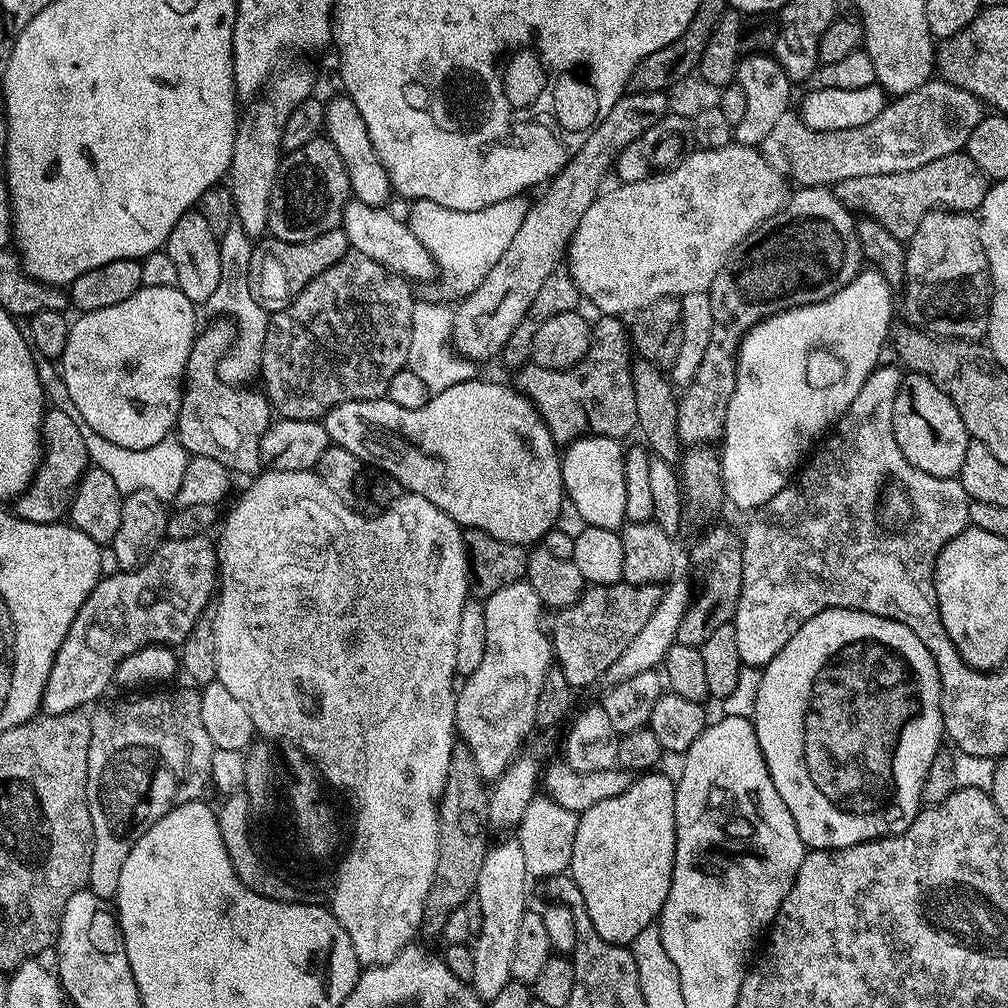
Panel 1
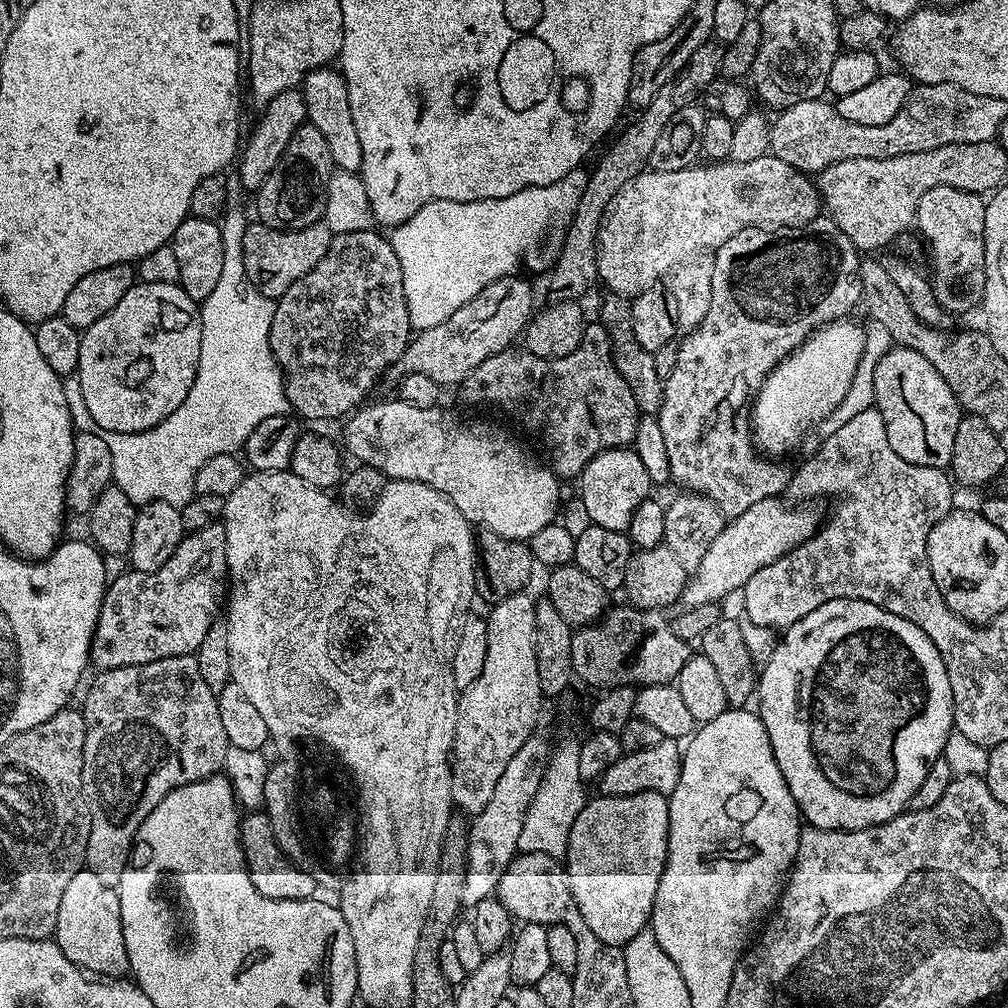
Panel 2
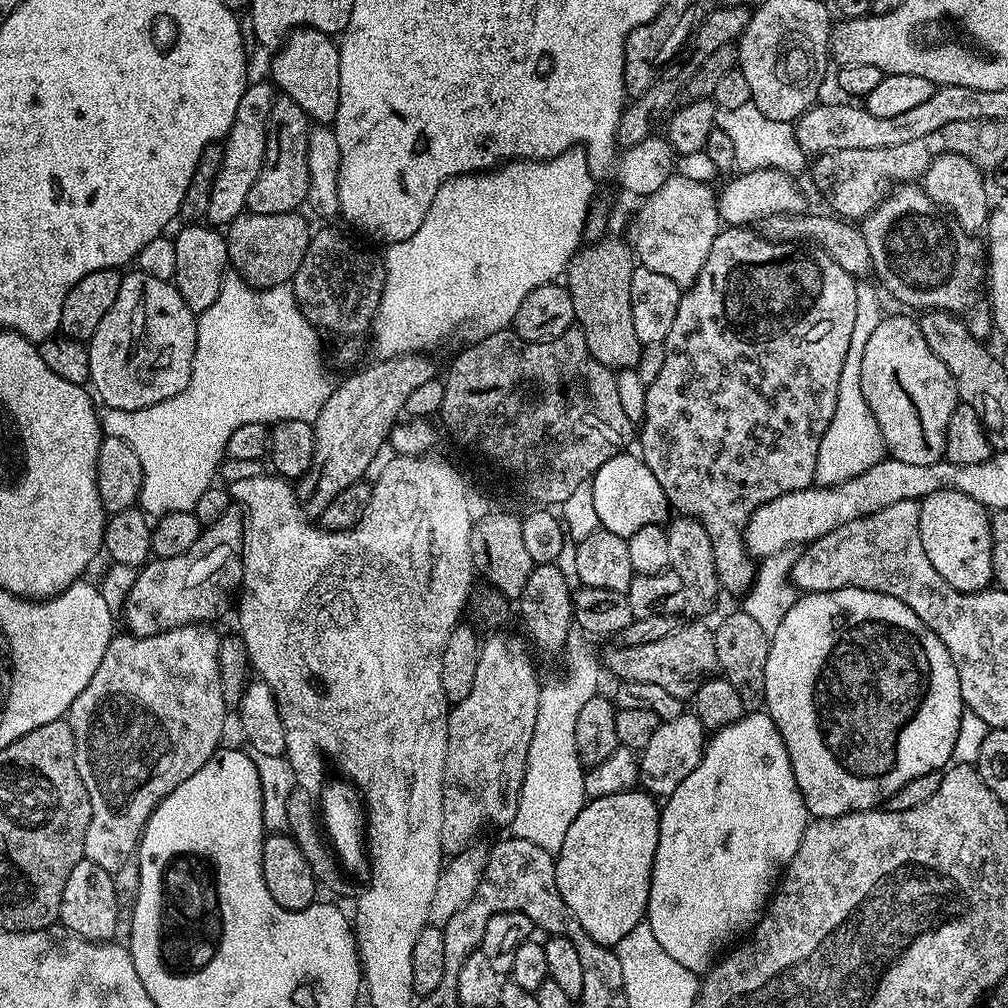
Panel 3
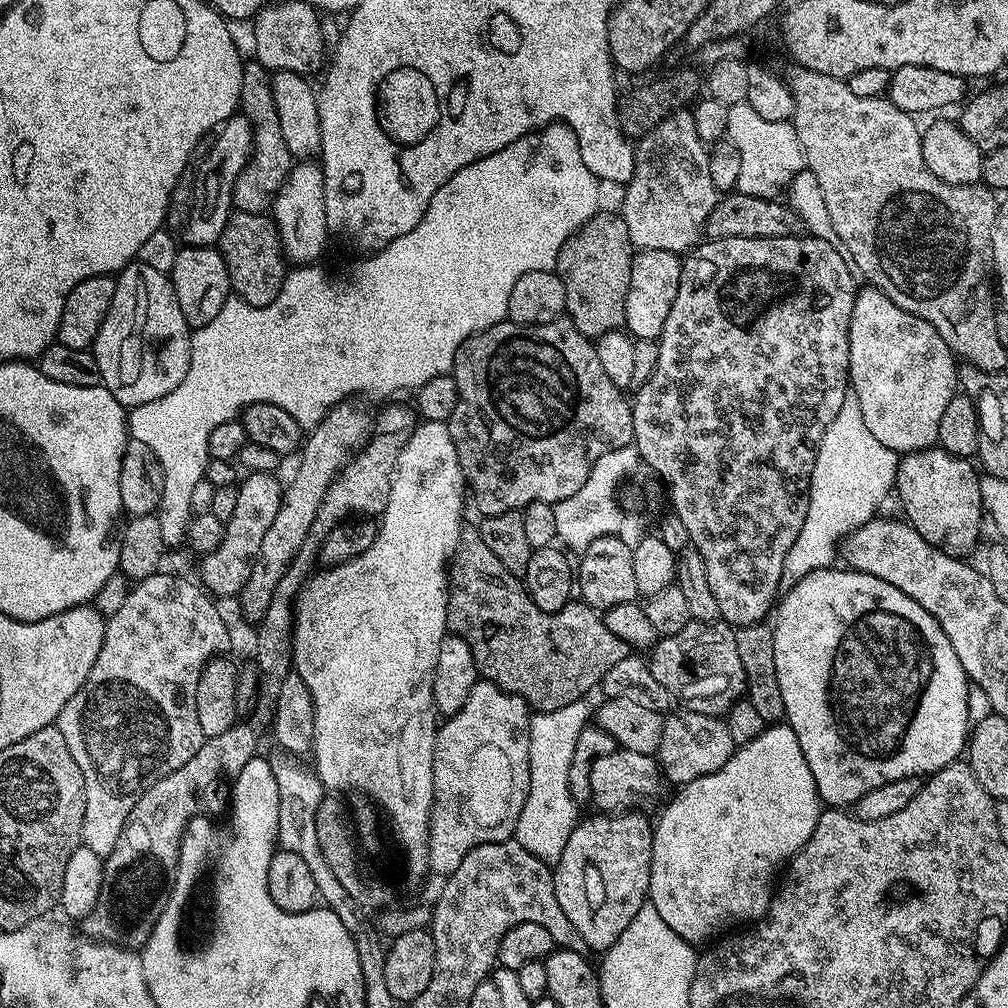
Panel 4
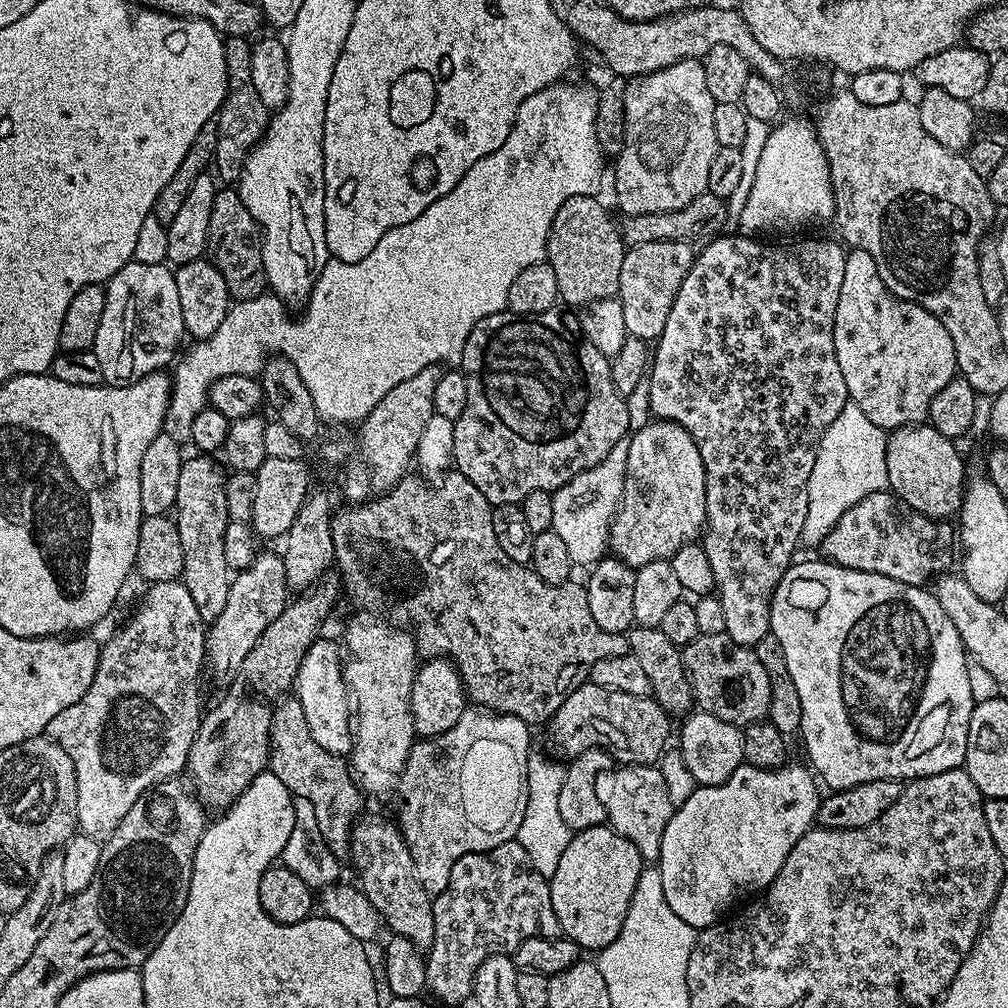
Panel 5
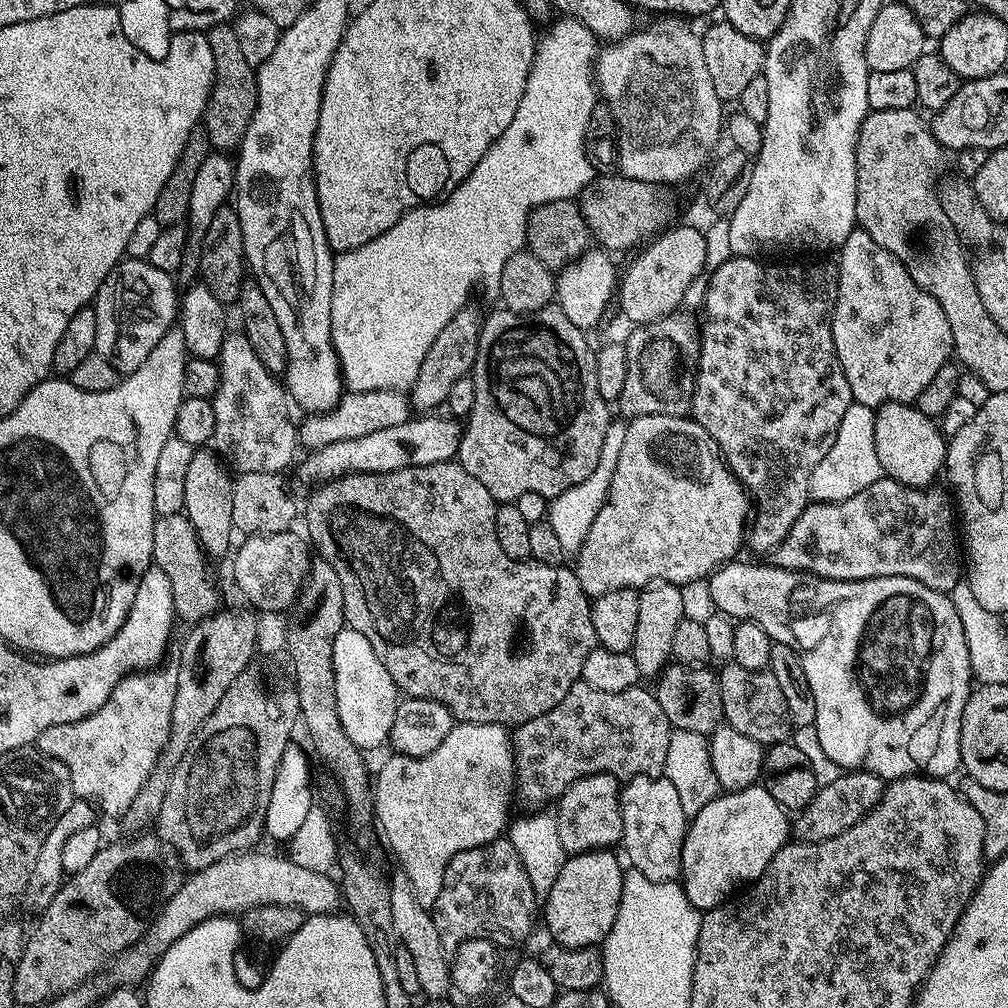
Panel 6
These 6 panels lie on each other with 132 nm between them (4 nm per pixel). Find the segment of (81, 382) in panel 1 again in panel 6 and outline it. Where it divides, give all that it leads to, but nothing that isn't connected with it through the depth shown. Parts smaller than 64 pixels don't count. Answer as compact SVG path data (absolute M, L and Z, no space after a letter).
M125 258L106 274L106 282L96 291L94 307L98 318L98 338L96 339L96 353L102 358L106 358L116 371L127 374L138 370L146 358L150 358L150 350L158 346L162 334L173 331L174 325L178 320L178 288L177 281L171 275L156 266L148 263L147 259L134 260Z

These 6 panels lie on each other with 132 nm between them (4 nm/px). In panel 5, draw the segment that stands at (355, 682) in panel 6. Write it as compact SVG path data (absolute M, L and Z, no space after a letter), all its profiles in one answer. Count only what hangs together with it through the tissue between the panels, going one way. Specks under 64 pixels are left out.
M318 638L306 650L302 666L296 675L294 695L302 704L306 723L314 740L325 750L347 757L352 751L354 732L350 725L354 720L354 704L350 699L350 689L344 678L342 648L332 640Z

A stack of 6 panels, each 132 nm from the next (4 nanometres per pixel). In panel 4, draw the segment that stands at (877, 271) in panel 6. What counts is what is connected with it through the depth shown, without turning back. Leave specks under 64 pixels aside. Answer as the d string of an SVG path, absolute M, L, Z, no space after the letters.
M871 286L864 287L857 291L854 310L850 314L850 330L848 331L848 337L850 338L850 366L848 367L850 390L858 398L858 406L862 406L862 418L866 421L870 434L874 434L874 438L878 438L878 442L882 442L882 446L894 450L897 454L921 452L923 448L931 448L937 443L938 425L942 422L942 413L946 411L950 398L954 398L958 394L957 357L950 350L950 346L946 346L942 334L938 334L938 330L934 330L934 326L930 322L902 310L902 306L894 303L882 290Z

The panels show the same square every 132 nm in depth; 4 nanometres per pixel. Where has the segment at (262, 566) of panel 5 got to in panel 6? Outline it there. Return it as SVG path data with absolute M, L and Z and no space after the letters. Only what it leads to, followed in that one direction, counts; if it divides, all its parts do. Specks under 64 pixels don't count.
M252 610L248 612L224 612L217 611L215 614L207 616L206 619L191 625L192 633L184 640L184 645L180 648L180 660L176 664L178 670L178 694L174 694L174 714L172 715L172 725L170 726L170 738L166 742L164 752L160 756L160 761L156 763L156 769L150 774L146 786L138 790L138 796L134 802L130 802L130 808L126 810L122 817L122 823L132 830L144 830L147 824L151 825L162 810L162 798L166 798L168 783L172 777L172 772L178 766L180 759L186 754L190 742L195 738L196 731L214 714L214 706L222 702L222 694L230 690L230 682L238 678L244 669L253 663L252 654L257 653L256 646L256 620L257 613Z

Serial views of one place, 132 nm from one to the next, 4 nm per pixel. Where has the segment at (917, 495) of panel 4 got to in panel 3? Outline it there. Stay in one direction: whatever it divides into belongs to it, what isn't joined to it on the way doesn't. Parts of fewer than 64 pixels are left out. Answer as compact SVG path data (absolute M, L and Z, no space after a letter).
M938 490L924 497L919 505L922 550L926 550L930 566L934 566L954 590L983 592L993 583L989 509L958 490Z

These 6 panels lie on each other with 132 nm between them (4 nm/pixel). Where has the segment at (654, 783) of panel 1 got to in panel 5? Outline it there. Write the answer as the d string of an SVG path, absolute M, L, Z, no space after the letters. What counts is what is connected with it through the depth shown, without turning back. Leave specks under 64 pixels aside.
M604 824L569 837L568 845L561 852L559 849L554 860L548 881L550 902L554 902L554 914L558 914L558 926L563 935L573 940L581 950L599 950L610 946L610 942L618 938L618 930L622 930L622 922L626 922L626 910L630 910L630 898L634 898L634 886L638 886L638 878L646 867L646 862L638 854L634 842L622 838L622 834Z

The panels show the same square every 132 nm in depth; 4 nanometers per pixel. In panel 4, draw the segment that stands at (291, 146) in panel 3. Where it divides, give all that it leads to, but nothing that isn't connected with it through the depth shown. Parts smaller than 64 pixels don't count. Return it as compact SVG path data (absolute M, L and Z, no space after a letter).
M255 58L249 59L242 70L242 90L240 91L239 111L248 119L252 127L252 156L246 162L246 166L238 174L238 180L234 182L234 194L232 195L232 207L237 212L267 213L271 209L273 200L280 192L280 187L288 179L289 172L294 167L294 157L287 149L285 139L282 138L281 123L278 120L278 109L274 104L274 90L272 78L267 68L263 68Z

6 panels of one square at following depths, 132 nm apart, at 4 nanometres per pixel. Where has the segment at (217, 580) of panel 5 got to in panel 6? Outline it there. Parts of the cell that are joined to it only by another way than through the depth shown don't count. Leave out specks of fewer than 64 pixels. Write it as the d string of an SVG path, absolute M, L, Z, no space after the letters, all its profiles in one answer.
M198 448L193 451L183 482L183 511L209 557L224 555L234 537L233 479L226 462L213 449Z

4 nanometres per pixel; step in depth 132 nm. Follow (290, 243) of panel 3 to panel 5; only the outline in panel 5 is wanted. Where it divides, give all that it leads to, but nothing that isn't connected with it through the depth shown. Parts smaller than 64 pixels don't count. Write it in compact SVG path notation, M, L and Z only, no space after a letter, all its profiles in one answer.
M232 186L221 187L214 198L214 210L210 210L208 252L212 265L218 274L222 274L228 295L233 301L253 300L265 295L268 279L266 266L262 262L263 245L260 228L254 222L250 210L246 210L239 191Z

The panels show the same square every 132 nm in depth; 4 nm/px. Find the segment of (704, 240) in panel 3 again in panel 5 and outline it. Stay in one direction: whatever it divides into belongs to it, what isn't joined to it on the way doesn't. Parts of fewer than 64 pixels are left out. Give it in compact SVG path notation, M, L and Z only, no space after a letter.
M680 60L648 76L634 76L624 86L624 121L626 138L624 149L615 157L616 204L625 217L638 214L658 214L682 210L708 191L710 162L720 148L714 138L714 110L716 100L710 98L706 87L706 70L700 60Z

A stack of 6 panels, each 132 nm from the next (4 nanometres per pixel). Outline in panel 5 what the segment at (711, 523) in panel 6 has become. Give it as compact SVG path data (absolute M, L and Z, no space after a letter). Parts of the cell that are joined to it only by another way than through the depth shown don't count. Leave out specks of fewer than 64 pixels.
M653 419L646 426L642 426L642 430L632 432L628 440L626 482L622 490L620 508L612 520L608 535L611 555L634 569L646 566L646 562L667 560L675 552L682 550L682 546L699 541L707 522L704 463L694 438L690 438L685 428L673 424L671 420Z

